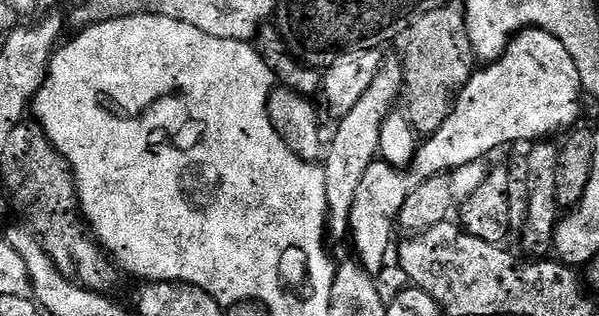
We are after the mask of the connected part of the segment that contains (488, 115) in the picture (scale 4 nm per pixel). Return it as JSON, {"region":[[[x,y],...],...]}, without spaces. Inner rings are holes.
{"region":[[[524,29],[508,42],[508,50],[503,57],[485,64],[473,72],[472,78],[464,84],[464,90],[456,96],[450,115],[436,133],[427,134],[428,141],[416,150],[416,158],[407,170],[396,169],[377,159],[366,171],[362,183],[358,186],[358,193],[354,196],[353,210],[350,211],[350,242],[356,248],[355,256],[367,273],[373,275],[382,271],[382,267],[389,260],[388,248],[392,245],[392,232],[397,232],[402,203],[417,189],[422,182],[431,177],[439,177],[458,167],[466,167],[471,161],[484,161],[487,153],[500,149],[503,145],[513,143],[536,143],[541,139],[548,139],[551,133],[571,130],[580,117],[580,97],[582,90],[578,79],[578,67],[574,59],[570,59],[570,51],[554,39],[545,29]]]}

